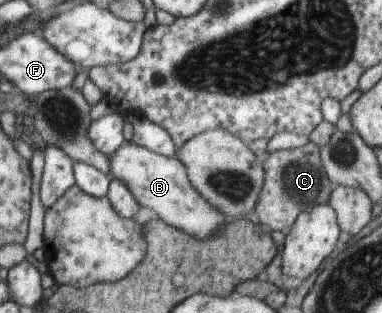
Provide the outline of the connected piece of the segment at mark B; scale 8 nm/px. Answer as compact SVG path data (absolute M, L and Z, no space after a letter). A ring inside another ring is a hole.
M127 142L121 145L109 158L109 177L121 179L133 193L140 206L151 208L163 224L180 228L181 231L205 241L215 235L217 247L228 245L224 241L225 215L199 194L190 183L186 166L177 156L166 157ZM217 233L217 234L216 234Z

